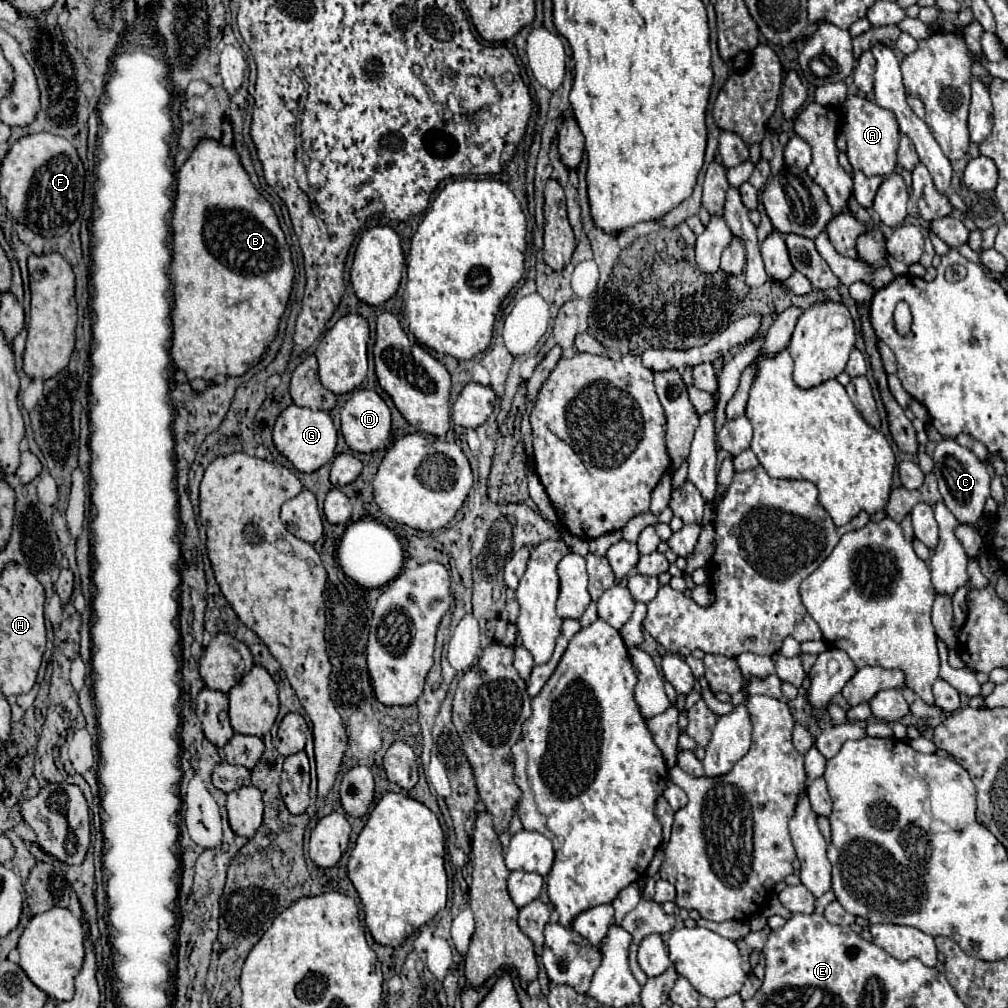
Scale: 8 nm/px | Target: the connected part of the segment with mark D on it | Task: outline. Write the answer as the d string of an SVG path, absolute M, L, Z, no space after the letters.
M356 390L352 396L346 400L346 404L340 410L340 420L342 420L342 434L346 444L356 450L356 452L374 452L386 446L386 440L390 436L390 408L382 400L380 394L374 390Z

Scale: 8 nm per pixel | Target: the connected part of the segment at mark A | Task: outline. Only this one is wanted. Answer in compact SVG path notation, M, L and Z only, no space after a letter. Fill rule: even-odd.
M860 96L848 98L842 104L840 112L842 112L842 124L844 124L844 132L848 140L846 156L854 172L864 172L866 176L892 174L896 168L896 150L898 150L898 138L900 138L900 130L898 130L894 114L890 114L890 110L884 110L878 104Z

